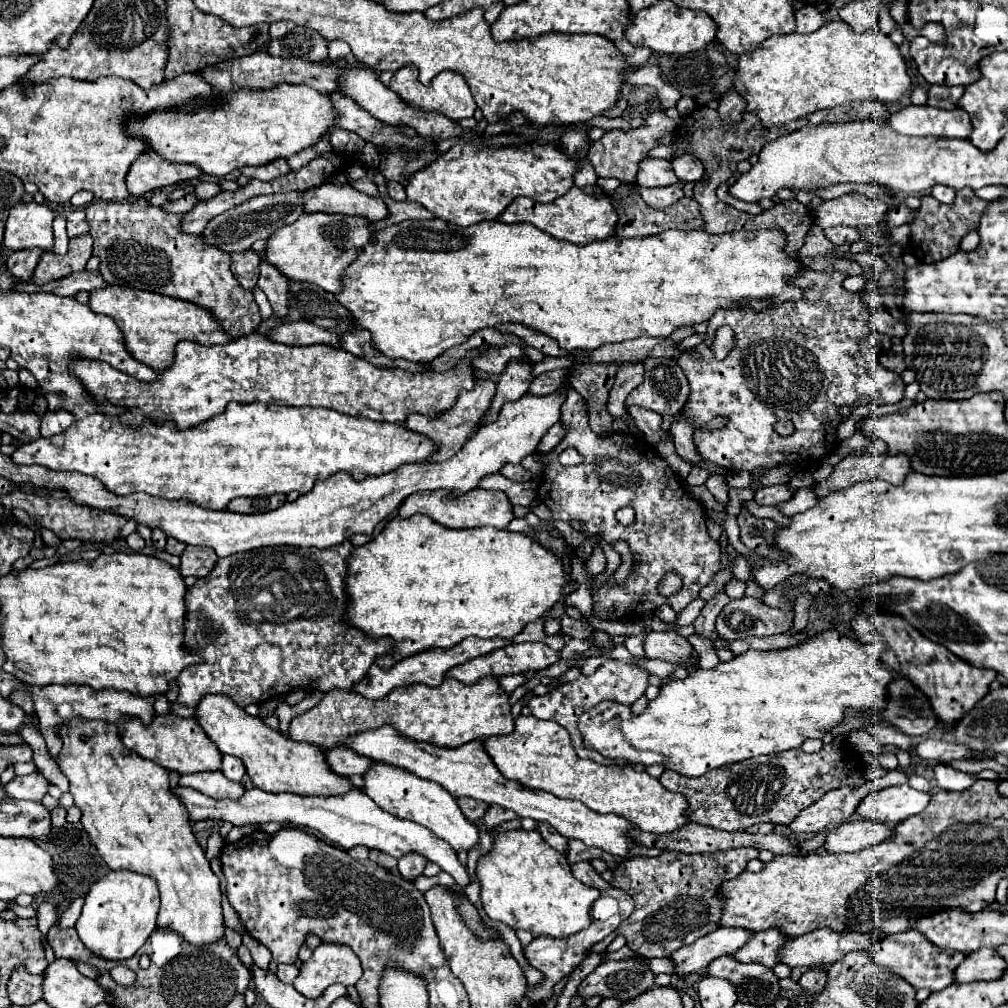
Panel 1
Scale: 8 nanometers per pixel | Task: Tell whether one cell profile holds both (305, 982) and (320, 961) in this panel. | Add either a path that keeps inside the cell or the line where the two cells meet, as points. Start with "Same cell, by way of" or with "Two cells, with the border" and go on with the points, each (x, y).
Same cell, by way of (316, 966)

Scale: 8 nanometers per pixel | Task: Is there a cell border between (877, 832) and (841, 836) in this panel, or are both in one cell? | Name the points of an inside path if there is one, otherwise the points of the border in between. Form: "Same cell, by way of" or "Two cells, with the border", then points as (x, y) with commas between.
Same cell, by way of (858, 835)

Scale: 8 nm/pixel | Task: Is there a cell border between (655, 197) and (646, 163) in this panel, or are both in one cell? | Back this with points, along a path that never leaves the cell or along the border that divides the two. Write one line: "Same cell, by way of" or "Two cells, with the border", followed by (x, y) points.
Two cells, with the border (639, 187), (660, 188), (665, 186), (671, 186), (671, 184), (676, 184), (678, 181)

